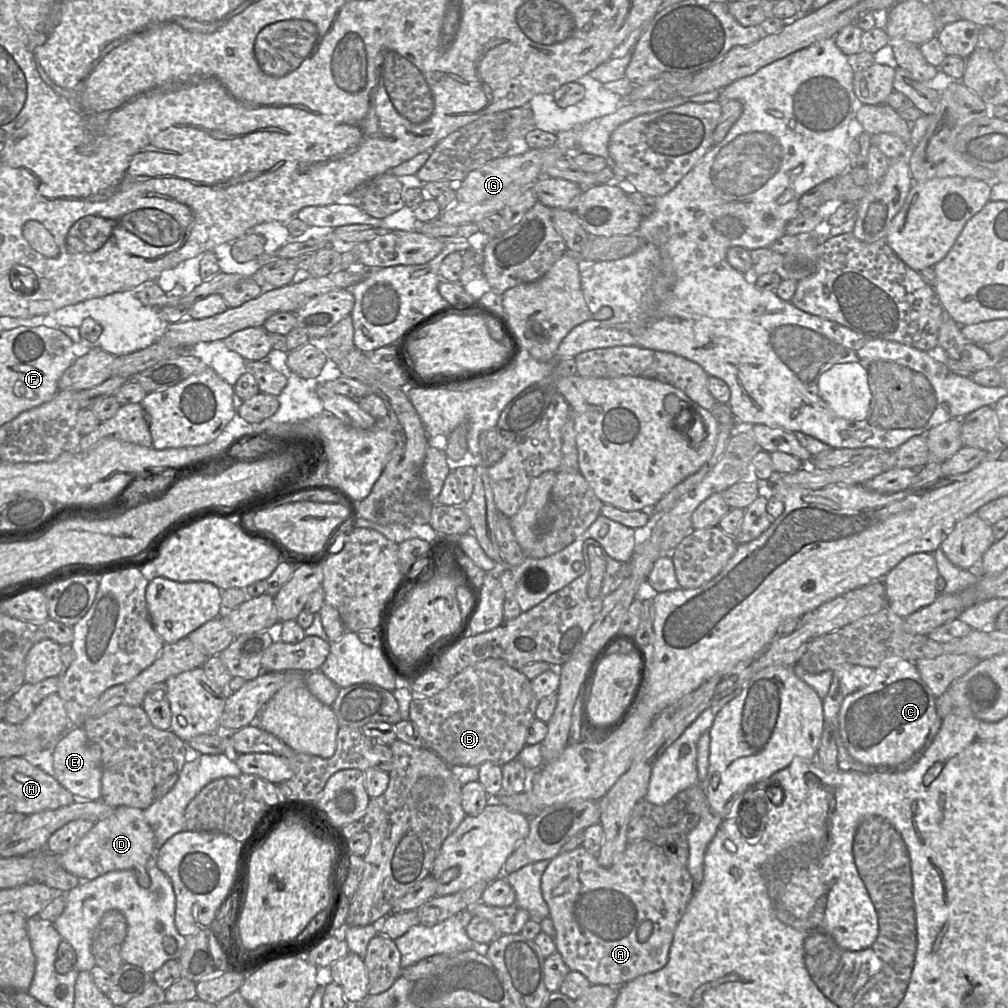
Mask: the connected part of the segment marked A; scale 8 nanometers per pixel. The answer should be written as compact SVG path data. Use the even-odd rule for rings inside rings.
M645 838L640 841L629 842L623 853L621 853L619 860L610 867L601 866L597 861L597 857L590 854L582 845L570 852L560 852L550 861L545 869L541 878L541 890L549 908L549 917L552 919L556 931L554 937L556 951L561 954L569 970L582 973L591 985L601 984L619 987L638 976L658 971L667 964L674 931L693 896L695 883L686 866L672 862L660 846ZM646 920L652 922L652 932L645 941L640 941L637 931L640 924Z

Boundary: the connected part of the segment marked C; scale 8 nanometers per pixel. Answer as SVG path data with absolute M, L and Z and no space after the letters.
M891 659L875 669L875 676L867 686L844 698L838 714L839 737L860 763L900 766L923 748L937 718L935 700L914 662Z

